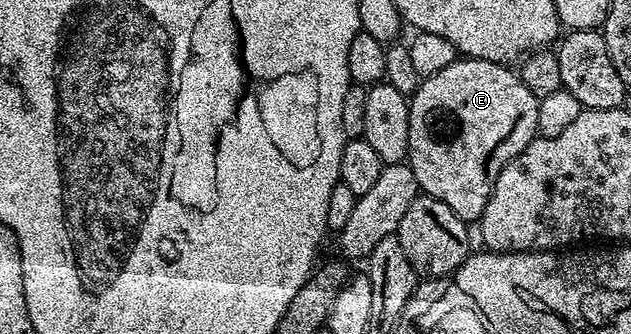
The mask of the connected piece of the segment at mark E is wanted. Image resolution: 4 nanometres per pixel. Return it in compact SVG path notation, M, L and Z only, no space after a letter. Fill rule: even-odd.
M479 57L459 59L444 67L444 71L436 71L436 75L421 78L418 89L409 98L406 161L418 188L425 196L448 203L467 223L477 222L481 217L504 166L539 136L536 123L539 98L534 97L532 91L524 87L521 76L510 69L513 68L496 61L482 61Z

